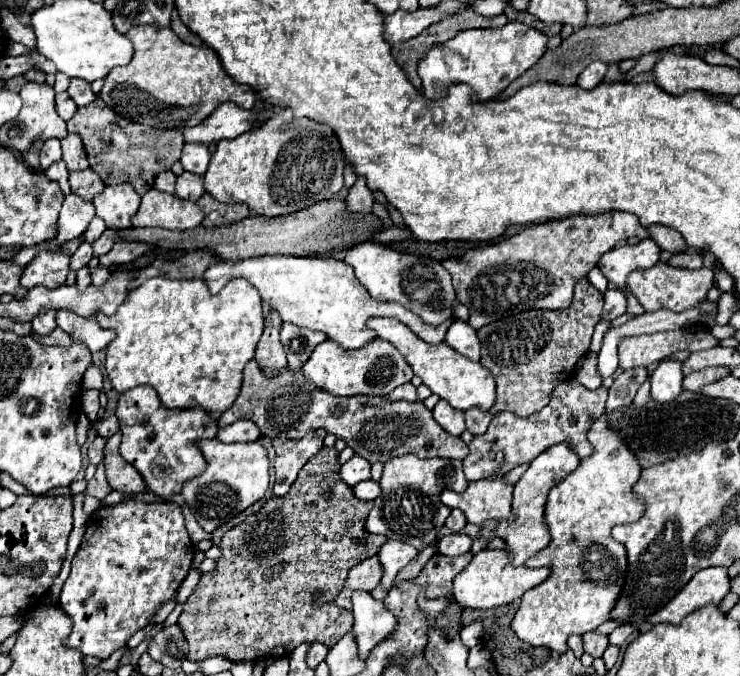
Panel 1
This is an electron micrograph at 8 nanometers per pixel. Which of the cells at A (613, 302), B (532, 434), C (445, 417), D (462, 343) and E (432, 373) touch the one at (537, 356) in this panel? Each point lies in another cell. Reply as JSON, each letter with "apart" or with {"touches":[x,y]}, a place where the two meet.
{"A":{"touches":[602,306]},"B":{"touches":[542,408]},"C":{"touches":[464,421]},"D":{"touches":[480,345]},"E":{"touches":[495,391]}}

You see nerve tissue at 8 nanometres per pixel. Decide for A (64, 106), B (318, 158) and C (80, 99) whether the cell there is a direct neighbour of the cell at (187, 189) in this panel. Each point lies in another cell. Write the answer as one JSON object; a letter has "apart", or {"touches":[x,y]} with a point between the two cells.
{"A":"apart","B":{"touches":[203,184]},"C":"apart"}

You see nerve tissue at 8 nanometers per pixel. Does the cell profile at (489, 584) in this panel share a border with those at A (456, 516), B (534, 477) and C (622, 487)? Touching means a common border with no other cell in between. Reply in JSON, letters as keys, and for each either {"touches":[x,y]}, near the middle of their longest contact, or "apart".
{"A":"apart","B":{"touches":[511,561]},"C":{"touches":[540,582]}}

